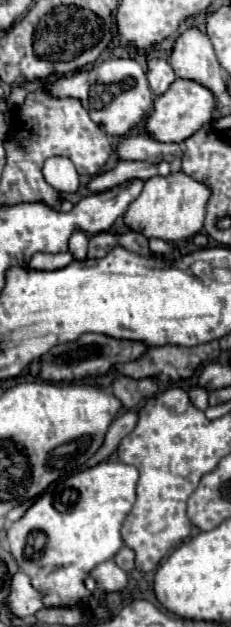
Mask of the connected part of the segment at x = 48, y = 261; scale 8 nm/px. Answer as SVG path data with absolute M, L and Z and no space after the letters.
M58 252L58 254L34 254L30 260L30 268L34 270L60 270L64 266L68 266L72 262L72 254L70 252Z

